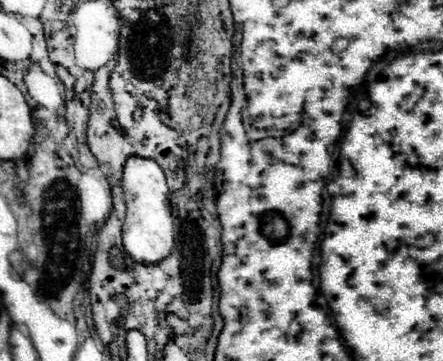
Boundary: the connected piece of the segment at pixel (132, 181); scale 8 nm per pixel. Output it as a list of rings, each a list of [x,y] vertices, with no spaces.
[[[132,155],[126,159],[124,173],[122,173],[122,189],[126,197],[126,219],[122,225],[122,239],[124,249],[128,255],[142,263],[156,263],[162,261],[174,247],[174,217],[170,209],[170,191],[166,185],[164,171],[152,159],[144,159]]]

